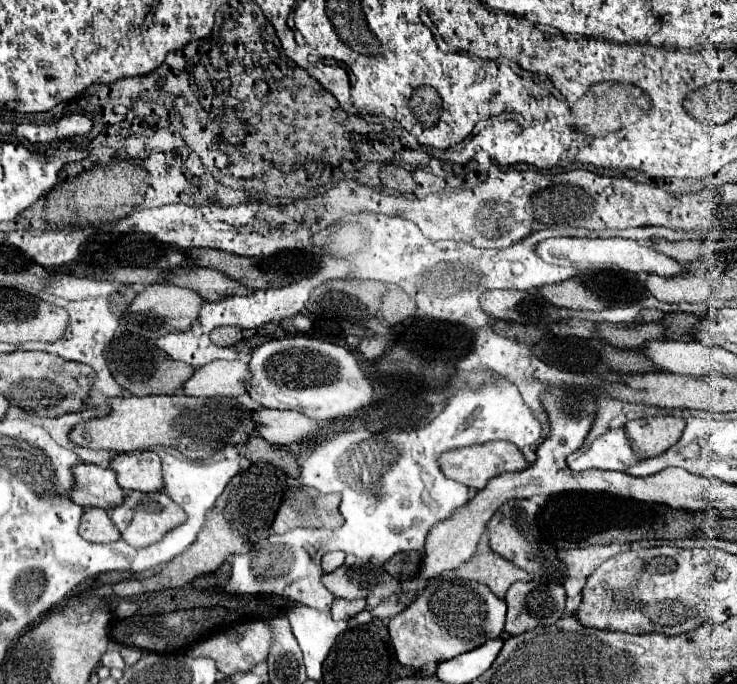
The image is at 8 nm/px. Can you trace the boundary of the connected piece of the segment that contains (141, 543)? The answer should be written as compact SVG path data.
M131 492L123 506L117 506L111 512L111 520L113 524L119 528L123 540L135 548L145 548L151 546L155 542L159 542L167 532L171 532L173 528L181 526L187 520L185 510L175 504L165 492L151 492L151 494L143 494L143 492Z

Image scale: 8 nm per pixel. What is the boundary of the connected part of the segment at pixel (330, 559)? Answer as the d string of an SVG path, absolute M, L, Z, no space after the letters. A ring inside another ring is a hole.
M329 552L323 556L323 572L333 572L335 568L339 568L345 560L345 554L343 552Z

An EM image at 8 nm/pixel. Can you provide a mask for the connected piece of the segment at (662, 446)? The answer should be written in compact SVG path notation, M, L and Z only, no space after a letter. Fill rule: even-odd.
M665 414L631 420L625 424L625 434L639 458L655 458L681 438L683 426L685 426L683 418Z

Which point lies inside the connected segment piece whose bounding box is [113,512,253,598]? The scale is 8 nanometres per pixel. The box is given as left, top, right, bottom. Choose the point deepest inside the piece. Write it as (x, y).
(217, 540)

